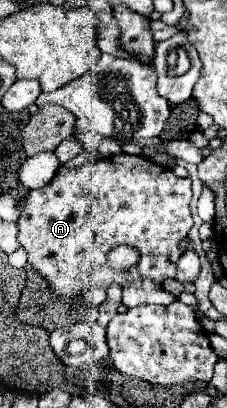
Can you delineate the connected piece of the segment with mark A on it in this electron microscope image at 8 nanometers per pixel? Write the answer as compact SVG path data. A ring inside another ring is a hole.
M111 156L111 158L93 158L77 168L59 168L55 178L37 190L31 190L23 212L17 220L19 226L19 244L29 256L29 264L41 272L49 282L51 290L61 296L75 296L91 288L109 288L111 284L125 286L129 284L129 270L111 270L107 254L113 246L133 246L139 250L139 274L163 286L165 280L175 278L177 260L183 254L183 242L187 232L193 226L191 216L191 180L179 178L173 170L167 170L143 156ZM101 208L111 208L111 214L101 212Z

